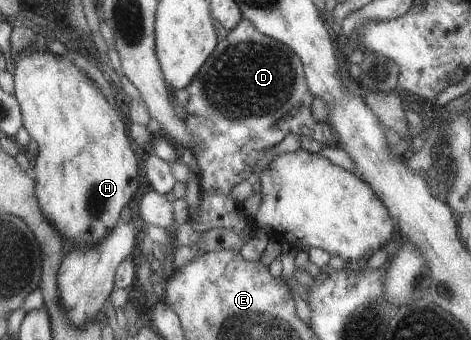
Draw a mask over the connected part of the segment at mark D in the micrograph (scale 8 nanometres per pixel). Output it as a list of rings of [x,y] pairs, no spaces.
[[[246,19],[232,27],[225,39],[216,43],[215,49],[207,56],[199,70],[184,87],[188,95],[185,103],[186,128],[195,139],[187,149],[186,159],[195,169],[199,187],[198,214],[193,220],[187,219],[195,233],[202,234],[211,228],[227,228],[236,233],[243,243],[252,238],[254,218],[248,218],[241,204],[231,198],[231,188],[246,180],[254,171],[255,162],[267,150],[277,145],[287,134],[307,135],[323,147],[337,147],[338,139],[332,127],[325,122],[315,121],[311,116],[312,93],[308,90],[300,59],[285,44],[259,33]]]

